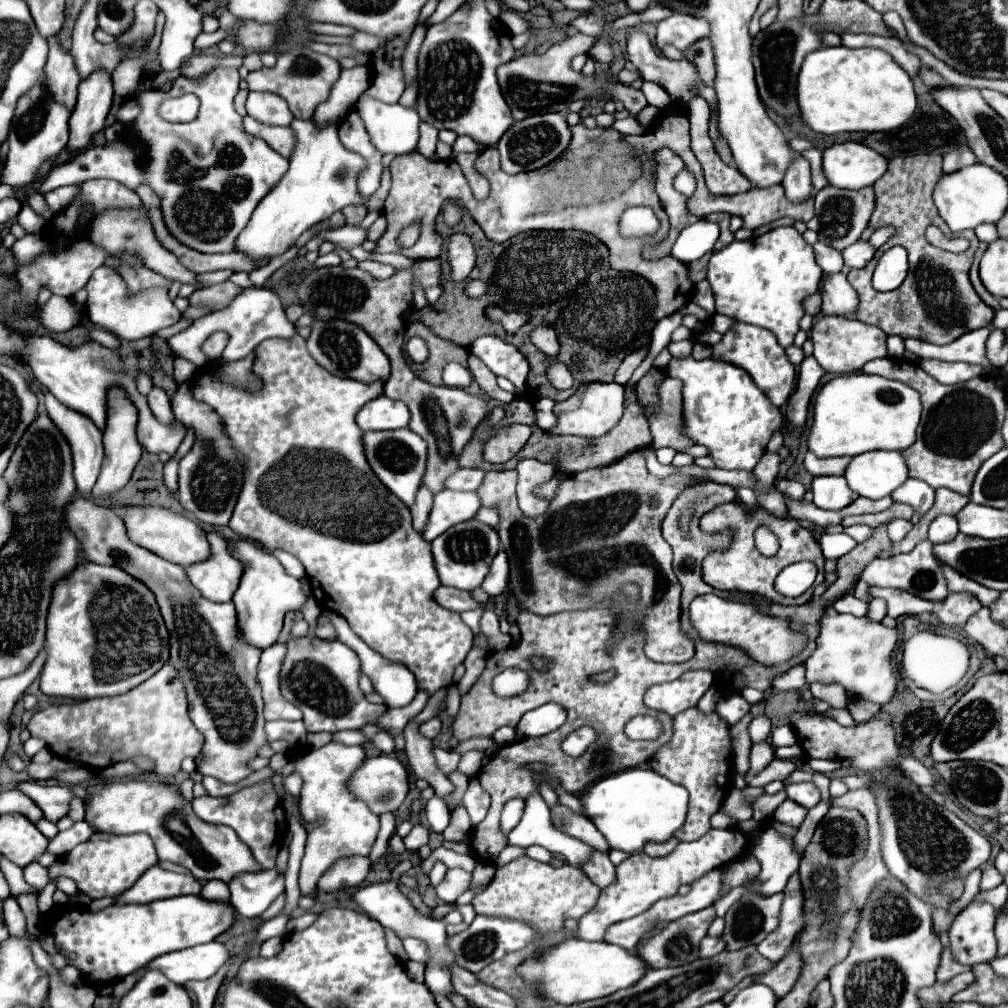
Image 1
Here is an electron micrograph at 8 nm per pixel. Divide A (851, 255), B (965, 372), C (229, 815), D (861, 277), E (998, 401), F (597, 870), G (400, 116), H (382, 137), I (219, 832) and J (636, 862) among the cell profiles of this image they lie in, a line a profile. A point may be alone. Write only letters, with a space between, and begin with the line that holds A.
A
B
C
D
E
F
G H
I
J

